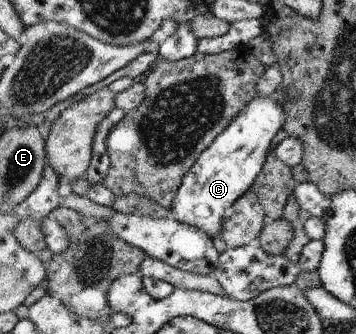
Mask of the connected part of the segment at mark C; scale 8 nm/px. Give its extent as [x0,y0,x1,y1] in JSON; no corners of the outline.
[171,94,285,238]

